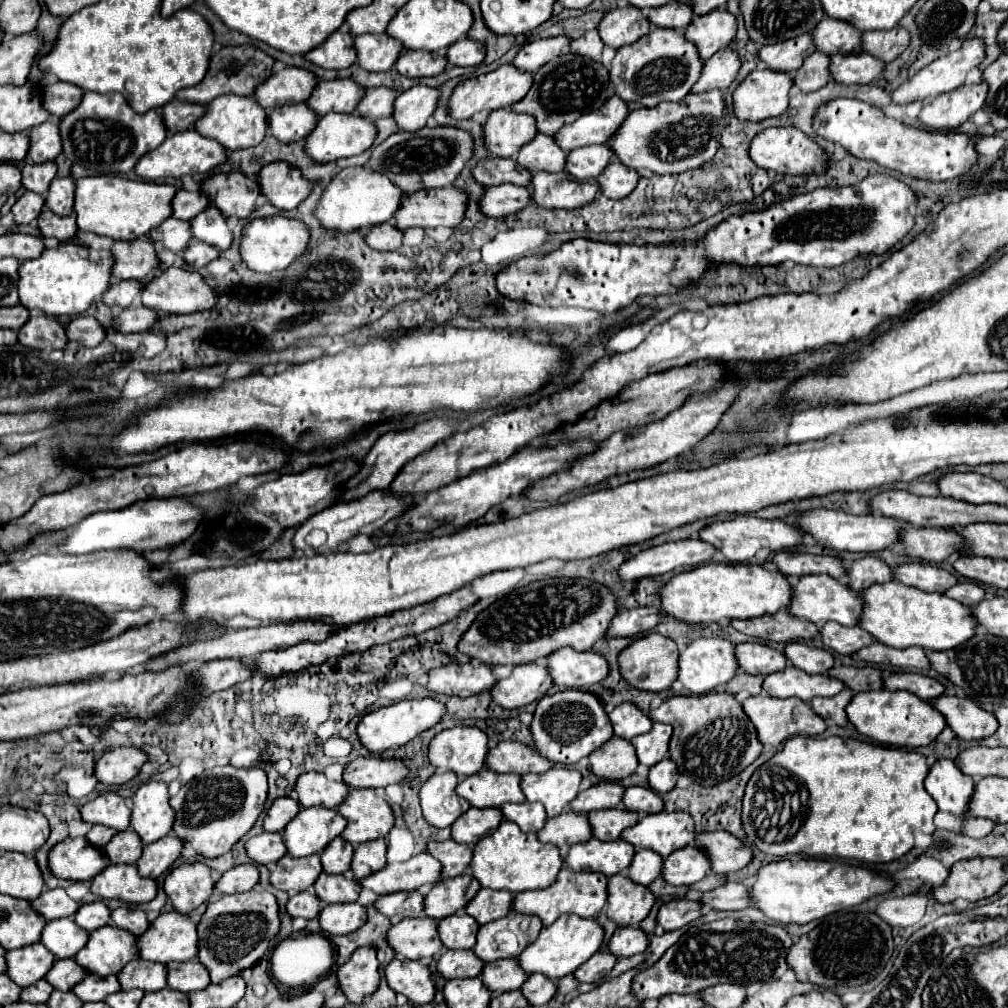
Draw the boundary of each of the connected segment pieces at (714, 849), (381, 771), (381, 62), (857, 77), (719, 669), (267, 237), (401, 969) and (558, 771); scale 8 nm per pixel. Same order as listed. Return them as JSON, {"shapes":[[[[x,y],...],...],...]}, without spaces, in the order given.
{"shapes":[[[[728,831],[696,835],[696,845],[700,845],[710,855],[712,871],[718,875],[740,871],[752,861],[752,847]]],[[[358,757],[348,763],[344,771],[344,783],[348,787],[386,787],[390,783],[400,783],[410,775],[410,767],[402,763],[402,759],[382,759],[382,757]]],[[[376,33],[376,35],[358,35],[354,39],[358,51],[358,65],[366,71],[388,71],[402,53],[402,43],[398,39]]],[[[850,53],[850,55],[832,55],[830,57],[830,71],[834,81],[844,85],[866,85],[876,79],[886,67],[880,59],[874,59],[874,55],[868,53]]],[[[696,639],[694,643],[690,643],[682,653],[680,653],[680,673],[678,673],[678,681],[692,693],[702,695],[712,691],[718,685],[728,683],[736,673],[738,673],[740,665],[738,659],[734,655],[734,645],[726,639]]],[[[282,215],[276,217],[264,217],[264,219],[252,219],[242,233],[240,243],[240,255],[244,263],[258,273],[272,273],[286,269],[302,251],[306,251],[306,245],[310,243],[310,227],[298,219],[288,219]]],[[[394,959],[384,969],[384,975],[386,975],[390,989],[406,995],[410,1003],[426,1005],[426,1003],[434,1001],[436,981],[434,981],[428,965],[424,965],[420,961],[406,961],[406,959],[398,961],[398,959]]],[[[552,767],[542,775],[522,775],[522,791],[530,803],[540,801],[548,817],[556,817],[580,793],[580,781],[582,775],[576,769]]]]}

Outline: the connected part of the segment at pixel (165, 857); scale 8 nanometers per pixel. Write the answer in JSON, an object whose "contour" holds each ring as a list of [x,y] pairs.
{"contour":[[[166,835],[166,837],[146,845],[142,857],[138,859],[140,875],[158,879],[174,865],[174,861],[180,857],[182,849],[184,849],[184,843],[174,835]]]}

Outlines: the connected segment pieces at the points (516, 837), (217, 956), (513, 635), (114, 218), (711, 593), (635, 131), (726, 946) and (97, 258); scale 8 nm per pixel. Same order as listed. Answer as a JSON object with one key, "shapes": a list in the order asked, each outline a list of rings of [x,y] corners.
{"shapes":[[[[502,821],[492,835],[486,835],[476,843],[470,869],[482,887],[508,889],[512,893],[520,893],[520,891],[544,889],[552,885],[562,865],[564,865],[564,857],[556,845],[542,843],[540,839],[536,839],[536,835],[526,835],[518,831],[516,823]]],[[[248,891],[240,895],[224,895],[208,905],[198,923],[198,959],[210,971],[212,983],[220,983],[254,967],[268,951],[268,945],[278,935],[278,929],[278,903],[272,893]]],[[[546,577],[534,583],[528,583],[512,593],[504,595],[502,599],[494,601],[488,609],[484,609],[472,627],[464,633],[458,643],[458,649],[472,659],[478,659],[488,665],[520,665],[532,663],[540,657],[546,657],[562,647],[574,647],[578,651],[588,651],[594,647],[598,639],[604,639],[610,623],[618,615],[618,601],[616,595],[604,587],[602,583],[594,583],[590,579],[570,579],[570,577]]],[[[84,177],[76,181],[76,221],[82,231],[106,235],[116,241],[132,241],[144,237],[164,219],[172,217],[172,199],[178,193],[176,185],[130,181],[120,177]]],[[[706,563],[672,577],[660,591],[660,607],[688,623],[750,619],[786,609],[790,587],[790,581],[778,569],[766,569],[758,563]]],[[[722,91],[690,93],[678,103],[660,103],[658,107],[642,107],[632,111],[616,135],[610,139],[610,147],[616,157],[632,169],[648,169],[652,173],[686,173],[712,161],[720,149],[720,137],[726,129],[724,121],[724,95]]],[[[720,919],[706,925],[690,927],[678,943],[674,943],[662,959],[652,967],[640,971],[632,989],[638,999],[660,999],[670,993],[700,993],[702,989],[718,983],[752,985],[754,981],[780,979],[786,969],[786,951],[792,939],[782,925],[772,923],[744,923],[736,919]]],[[[72,241],[62,243],[56,249],[44,249],[44,253],[38,259],[24,261],[18,269],[20,303],[28,307],[30,317],[40,313],[54,317],[74,317],[78,313],[84,313],[94,305],[96,299],[100,299],[110,289],[112,265],[114,255],[110,251],[96,251]]]]}

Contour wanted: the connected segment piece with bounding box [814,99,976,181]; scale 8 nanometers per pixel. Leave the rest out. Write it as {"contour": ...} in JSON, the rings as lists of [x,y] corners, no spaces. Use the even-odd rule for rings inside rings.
{"contour":[[[834,99],[822,105],[814,119],[814,131],[824,139],[842,145],[858,159],[876,161],[880,167],[900,171],[902,175],[914,179],[946,181],[966,173],[976,161],[976,151],[970,137],[906,125],[884,115],[882,109],[866,105],[858,99]]]}

